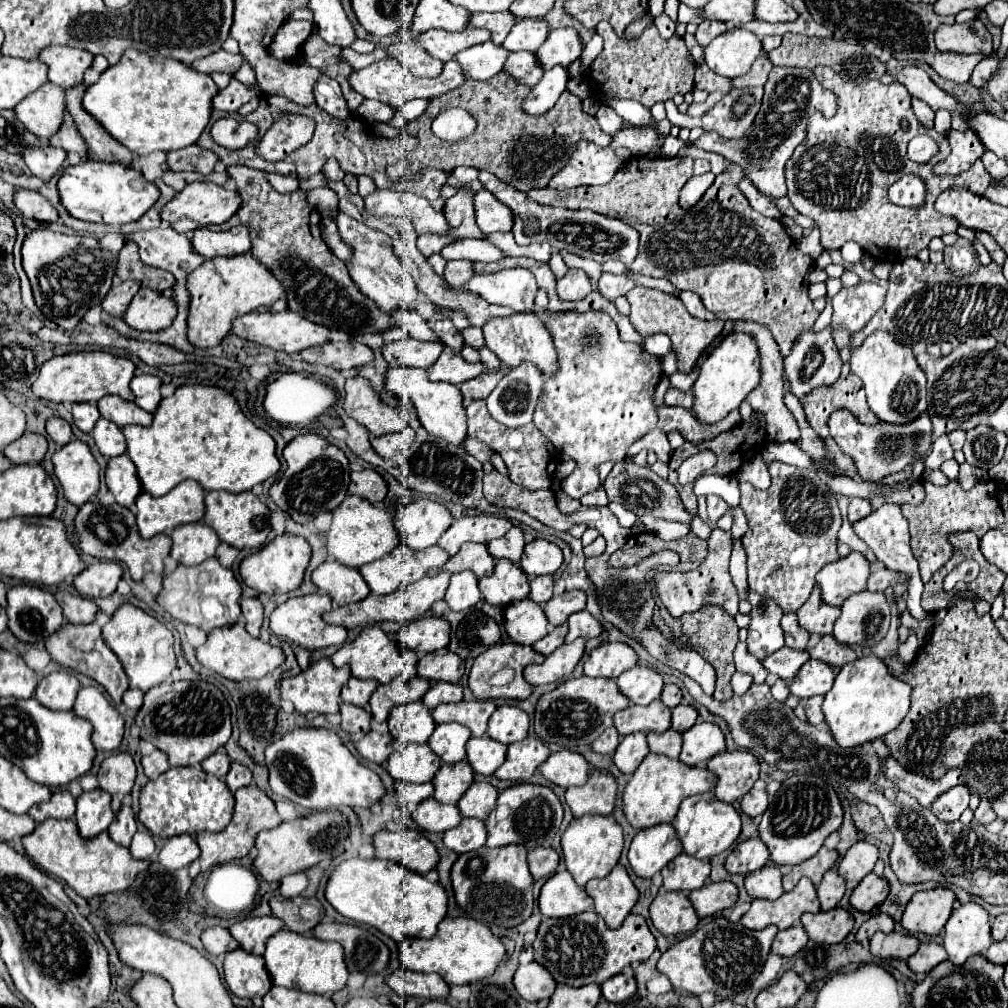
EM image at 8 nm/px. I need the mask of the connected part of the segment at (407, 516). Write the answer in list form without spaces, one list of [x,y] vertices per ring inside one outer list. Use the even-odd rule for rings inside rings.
[[[421,499],[396,507],[394,525],[402,543],[411,549],[427,549],[439,541],[439,537],[449,529],[453,517],[449,509],[441,503]]]

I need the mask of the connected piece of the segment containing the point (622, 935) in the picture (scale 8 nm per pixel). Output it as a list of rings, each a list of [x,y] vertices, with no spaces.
[[[585,911],[563,919],[545,919],[539,925],[537,939],[533,941],[535,961],[541,963],[557,983],[583,987],[589,983],[603,983],[621,973],[625,965],[645,961],[655,951],[655,937],[641,915],[629,915],[619,929],[609,929],[601,915]]]

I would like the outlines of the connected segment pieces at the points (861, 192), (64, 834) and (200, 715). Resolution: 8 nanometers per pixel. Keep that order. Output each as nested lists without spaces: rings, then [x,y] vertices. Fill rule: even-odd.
[[[815,67],[813,69],[815,77],[819,79],[819,83],[827,89],[831,89],[833,93],[839,95],[839,109],[835,113],[835,117],[827,119],[827,117],[811,117],[807,123],[807,137],[803,139],[803,143],[797,145],[797,149],[793,151],[791,159],[787,161],[785,167],[785,177],[787,177],[787,187],[789,193],[787,197],[791,199],[793,207],[811,217],[819,231],[821,231],[821,245],[823,249],[839,249],[843,243],[847,241],[857,241],[865,253],[877,257],[877,261],[889,261],[889,263],[897,263],[905,257],[915,257],[921,249],[925,249],[929,245],[929,241],[933,237],[941,237],[945,233],[953,233],[957,231],[959,223],[947,215],[941,215],[935,211],[933,203],[929,201],[929,207],[895,207],[889,199],[887,199],[887,189],[891,183],[895,183],[899,177],[913,173],[917,177],[929,179],[929,185],[935,185],[933,193],[935,199],[939,197],[939,193],[943,193],[945,189],[953,187],[953,185],[963,185],[969,187],[970,191],[975,194],[983,195],[985,189],[991,183],[989,173],[983,169],[981,159],[977,159],[973,163],[973,167],[968,171],[963,171],[955,177],[939,177],[933,175],[931,165],[929,163],[917,163],[911,161],[907,157],[907,143],[911,141],[911,137],[915,135],[929,135],[937,141],[939,145],[939,153],[933,155],[935,161],[943,159],[949,155],[949,141],[945,135],[939,135],[935,129],[923,127],[917,117],[911,111],[911,95],[909,91],[899,85],[899,83],[891,83],[891,85],[883,85],[879,81],[867,81],[861,85],[853,85],[853,83],[845,83],[831,67]],[[901,119],[907,119],[909,129],[901,129]]]
[[[47,819],[45,823],[39,823],[35,831],[23,839],[23,845],[25,845],[29,859],[39,869],[61,879],[85,899],[115,893],[115,891],[127,891],[133,885],[135,877],[147,871],[151,863],[151,861],[135,859],[131,851],[123,845],[117,845],[109,837],[107,831],[93,839],[83,839],[73,819],[67,819],[67,821]]]
[[[173,681],[173,683],[161,683],[145,693],[143,707],[137,713],[135,723],[141,729],[141,739],[151,741],[157,749],[169,755],[169,763],[173,767],[183,767],[183,765],[197,765],[209,755],[213,755],[221,745],[227,743],[231,737],[231,711],[229,705],[223,697],[223,693],[207,683],[207,681]]]

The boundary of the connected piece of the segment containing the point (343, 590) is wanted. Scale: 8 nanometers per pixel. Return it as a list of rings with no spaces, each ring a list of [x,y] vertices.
[[[325,561],[313,571],[313,583],[325,591],[337,605],[349,605],[365,599],[371,591],[359,569],[345,567],[339,561]]]

